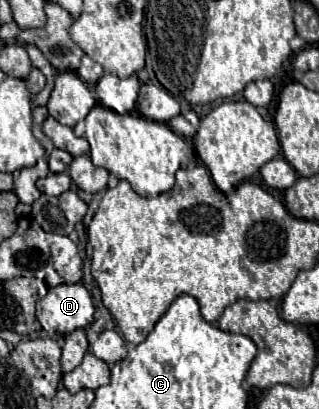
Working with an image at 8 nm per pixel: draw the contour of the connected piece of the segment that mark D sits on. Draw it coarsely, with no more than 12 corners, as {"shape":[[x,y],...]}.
{"shape":[[82,283],[50,287],[36,305],[44,331],[72,333],[94,321]]}

